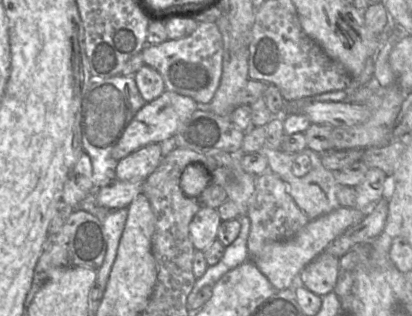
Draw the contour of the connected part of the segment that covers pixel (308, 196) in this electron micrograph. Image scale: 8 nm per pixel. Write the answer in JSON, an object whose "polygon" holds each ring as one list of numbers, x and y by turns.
{"polygon":[[264,145,259,151,268,160,268,171,277,174,287,185,297,206,308,216,309,221,328,214,339,208,337,191,341,185,337,183,331,171,324,168,320,154,311,149,298,153,287,153,280,149,272,149]]}

